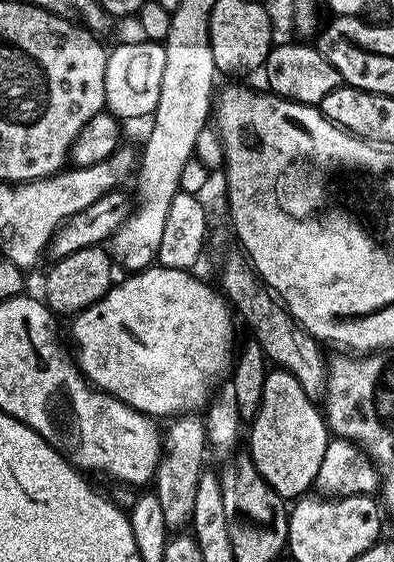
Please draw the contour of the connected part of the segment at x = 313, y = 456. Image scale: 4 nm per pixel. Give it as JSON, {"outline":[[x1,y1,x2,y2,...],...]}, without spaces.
{"outline":[[269,369,260,407,250,426,252,431,246,434,247,453,262,480,274,488,279,498,296,500,307,495,311,491,308,489,316,486,318,468,322,468,322,456,326,456,330,431,321,407,302,392,302,384,298,384,288,370]]}

